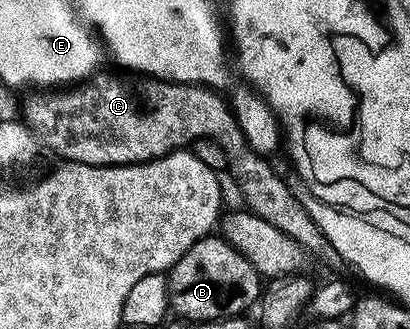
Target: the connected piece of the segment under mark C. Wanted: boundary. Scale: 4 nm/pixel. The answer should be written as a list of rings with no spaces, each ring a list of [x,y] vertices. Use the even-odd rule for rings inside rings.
[[[106,70],[88,78],[84,83],[67,87],[63,90],[42,93],[28,97],[22,106],[22,120],[33,131],[39,145],[50,150],[61,161],[88,164],[89,166],[124,166],[128,163],[147,162],[170,154],[172,151],[185,149],[202,137],[219,144],[224,152],[227,175],[238,182],[241,202],[251,214],[267,220],[273,227],[279,228],[290,236],[305,250],[307,255],[319,258],[326,266],[343,265],[343,260],[328,244],[319,226],[303,208],[286,185],[285,179],[269,163],[270,160],[255,153],[248,145],[233,111],[222,100],[223,95],[211,87],[198,86],[194,83],[168,82],[162,79],[142,76],[110,76]]]

